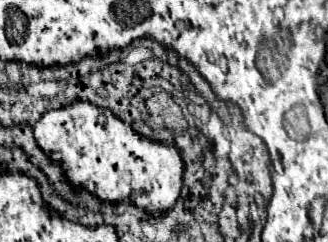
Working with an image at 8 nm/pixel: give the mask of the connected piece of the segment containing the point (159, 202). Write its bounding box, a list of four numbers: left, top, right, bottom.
[33,101,183,219]

